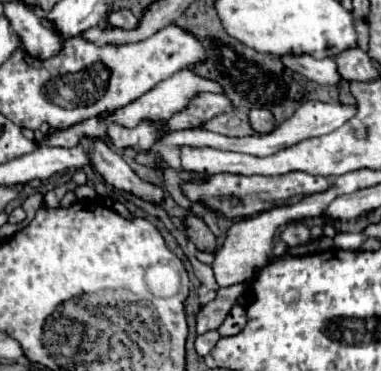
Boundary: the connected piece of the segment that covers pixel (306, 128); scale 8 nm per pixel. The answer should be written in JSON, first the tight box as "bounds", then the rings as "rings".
{"bounds":[163,101,355,157],"rings":[[[305,101],[287,121],[283,121],[277,129],[273,129],[271,133],[265,135],[251,135],[251,137],[223,137],[219,133],[211,133],[205,129],[185,129],[179,133],[169,133],[167,137],[163,137],[163,145],[189,145],[189,147],[213,147],[213,149],[223,149],[223,151],[239,151],[239,153],[249,153],[249,155],[257,155],[257,157],[267,157],[273,155],[281,149],[287,149],[291,145],[297,145],[299,141],[305,141],[309,137],[319,137],[325,133],[331,133],[335,129],[339,129],[347,119],[351,119],[355,115],[355,107],[349,105],[329,105],[329,103],[321,103],[321,101]]]}

